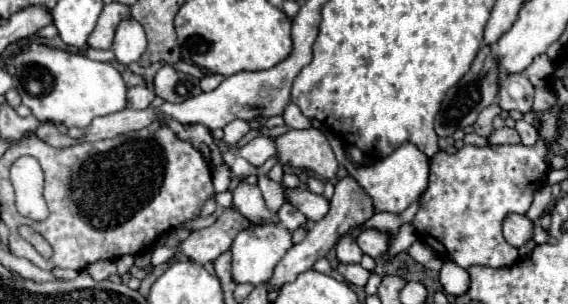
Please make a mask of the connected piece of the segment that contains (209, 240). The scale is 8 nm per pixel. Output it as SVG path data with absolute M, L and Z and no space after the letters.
M227 208L221 212L217 222L203 230L193 230L187 240L181 242L181 252L205 266L207 262L213 262L219 254L227 252L231 248L233 238L243 230L249 228L249 220L243 218L235 208Z

